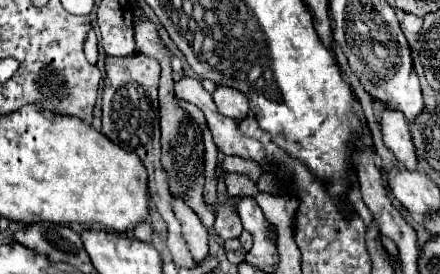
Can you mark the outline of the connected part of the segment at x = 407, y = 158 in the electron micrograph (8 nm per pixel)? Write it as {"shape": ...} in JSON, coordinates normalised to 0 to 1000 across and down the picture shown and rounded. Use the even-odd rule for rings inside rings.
{"shape":[[[877,401],[868,416],[864,467],[868,467],[873,526],[891,547],[891,562],[905,577],[905,591],[914,606],[923,606],[927,620],[945,620],[950,569],[945,569],[945,540],[941,540],[936,489],[932,489],[918,416],[909,416],[900,401]]]}

